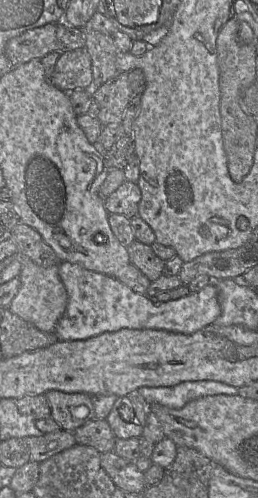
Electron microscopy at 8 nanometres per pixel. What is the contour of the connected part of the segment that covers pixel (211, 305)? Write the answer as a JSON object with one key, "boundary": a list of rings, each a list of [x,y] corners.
{"boundary":[[[62,261],[58,274],[68,296],[64,314],[55,328],[57,340],[85,340],[105,332],[120,329],[161,329],[174,333],[192,334],[213,324],[221,314],[215,282],[198,292],[191,292],[182,298],[155,303],[145,294],[134,292],[114,277],[90,271],[84,267]]]}

